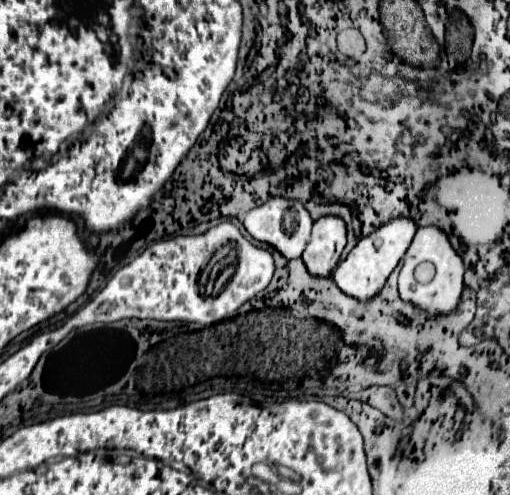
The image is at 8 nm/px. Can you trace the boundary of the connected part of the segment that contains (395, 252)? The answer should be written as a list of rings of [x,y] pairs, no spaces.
[[[398,215],[388,219],[386,223],[376,227],[370,235],[362,237],[356,243],[356,247],[348,253],[348,257],[336,267],[334,271],[336,285],[352,297],[358,297],[362,301],[370,299],[370,295],[376,295],[380,291],[382,283],[388,279],[392,269],[398,265],[398,261],[404,257],[404,251],[408,249],[408,243],[412,241],[414,233],[416,233],[416,223],[412,217]]]

